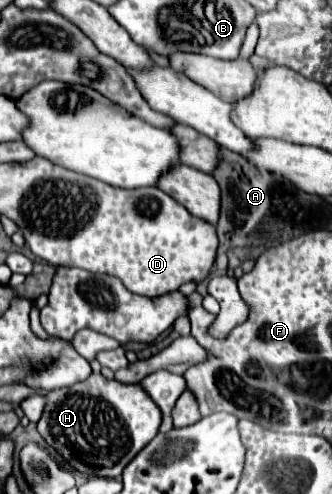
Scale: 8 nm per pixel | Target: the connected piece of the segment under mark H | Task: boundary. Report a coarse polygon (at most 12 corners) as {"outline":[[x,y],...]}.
{"outline":[[138,383],[48,391],[36,429],[76,471],[120,477],[158,433]]}

